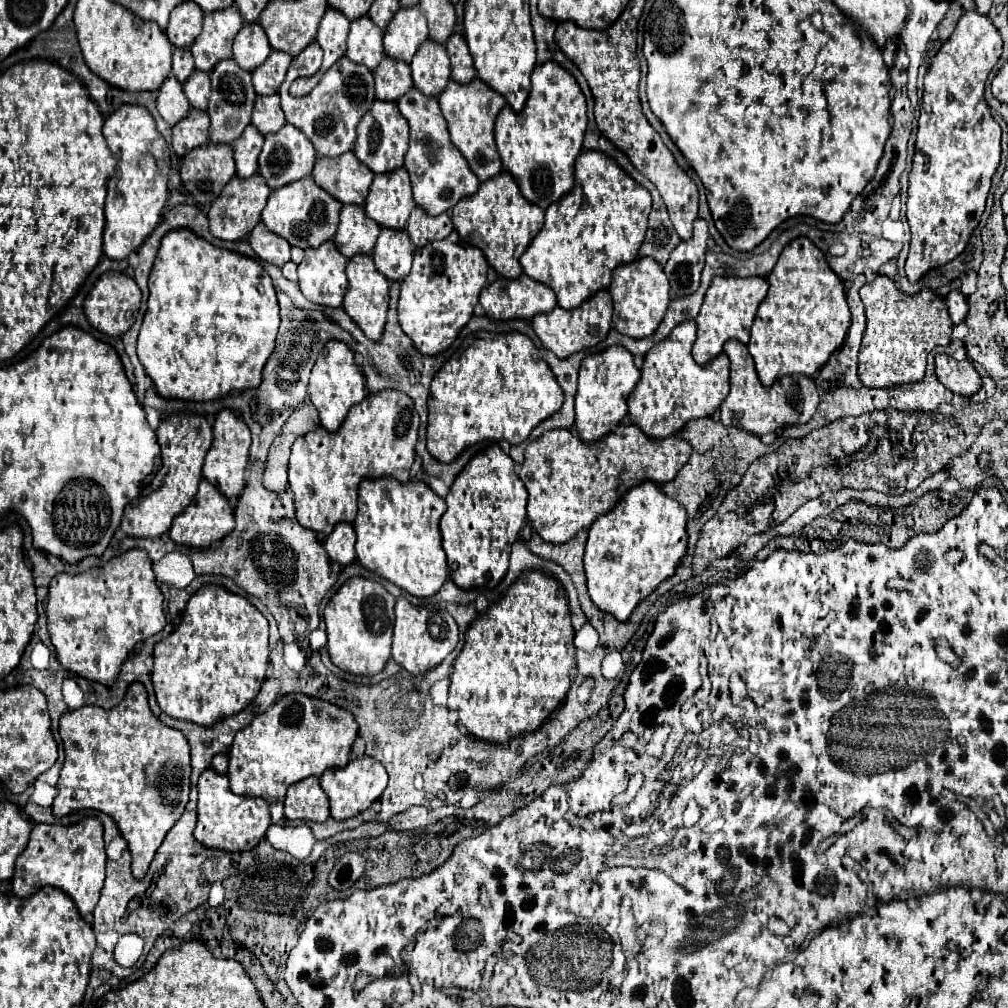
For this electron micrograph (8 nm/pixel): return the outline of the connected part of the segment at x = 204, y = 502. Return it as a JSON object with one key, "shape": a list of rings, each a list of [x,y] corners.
{"shape":[[[202,480],[194,502],[182,514],[178,514],[178,518],[174,518],[172,528],[170,528],[170,538],[176,544],[194,546],[194,548],[208,548],[208,546],[212,546],[212,542],[226,538],[232,530],[234,530],[234,512],[228,504],[228,498],[222,496],[206,480]]]}

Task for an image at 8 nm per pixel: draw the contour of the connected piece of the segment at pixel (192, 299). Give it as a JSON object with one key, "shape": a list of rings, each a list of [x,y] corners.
{"shape":[[[174,230],[162,238],[148,286],[148,310],[136,352],[162,398],[204,402],[222,398],[232,390],[244,392],[260,386],[262,368],[274,352],[280,310],[272,278],[256,260],[212,246],[196,234],[190,234],[190,230]]]}

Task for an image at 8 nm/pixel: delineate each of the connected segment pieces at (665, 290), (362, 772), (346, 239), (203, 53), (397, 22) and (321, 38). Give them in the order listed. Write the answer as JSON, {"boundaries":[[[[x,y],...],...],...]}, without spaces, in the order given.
{"boundaries":[[[[636,258],[630,264],[618,266],[612,274],[610,294],[614,300],[614,328],[630,338],[648,338],[662,322],[670,304],[670,286],[662,266],[650,258]]],[[[370,756],[350,760],[348,766],[344,766],[342,770],[326,770],[326,774],[322,774],[322,778],[320,778],[320,786],[330,800],[330,812],[332,812],[334,820],[348,820],[348,818],[354,818],[356,814],[368,810],[372,806],[372,802],[376,802],[380,798],[386,784],[388,784],[388,774],[386,774],[384,766],[380,766],[380,762],[376,762]]],[[[344,206],[334,244],[346,258],[352,258],[354,254],[372,254],[378,234],[380,226],[366,216],[362,206]]],[[[236,6],[208,12],[204,16],[202,34],[196,38],[196,42],[190,48],[196,62],[196,70],[212,72],[218,62],[230,58],[232,42],[242,26],[244,20],[238,14]]],[[[418,6],[400,8],[384,30],[386,56],[410,64],[422,42],[428,40],[426,16]]],[[[328,8],[318,26],[318,36],[316,36],[316,42],[324,50],[324,62],[320,74],[324,74],[336,60],[344,56],[348,30],[350,30],[350,20],[342,12]]]]}

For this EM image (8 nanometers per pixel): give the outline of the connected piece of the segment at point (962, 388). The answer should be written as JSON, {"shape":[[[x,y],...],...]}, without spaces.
{"shape":[[[946,354],[936,356],[936,376],[940,384],[944,384],[952,394],[958,394],[964,398],[976,394],[982,386],[980,374],[972,366],[972,362],[968,360],[956,362],[952,356],[946,356]]]}

